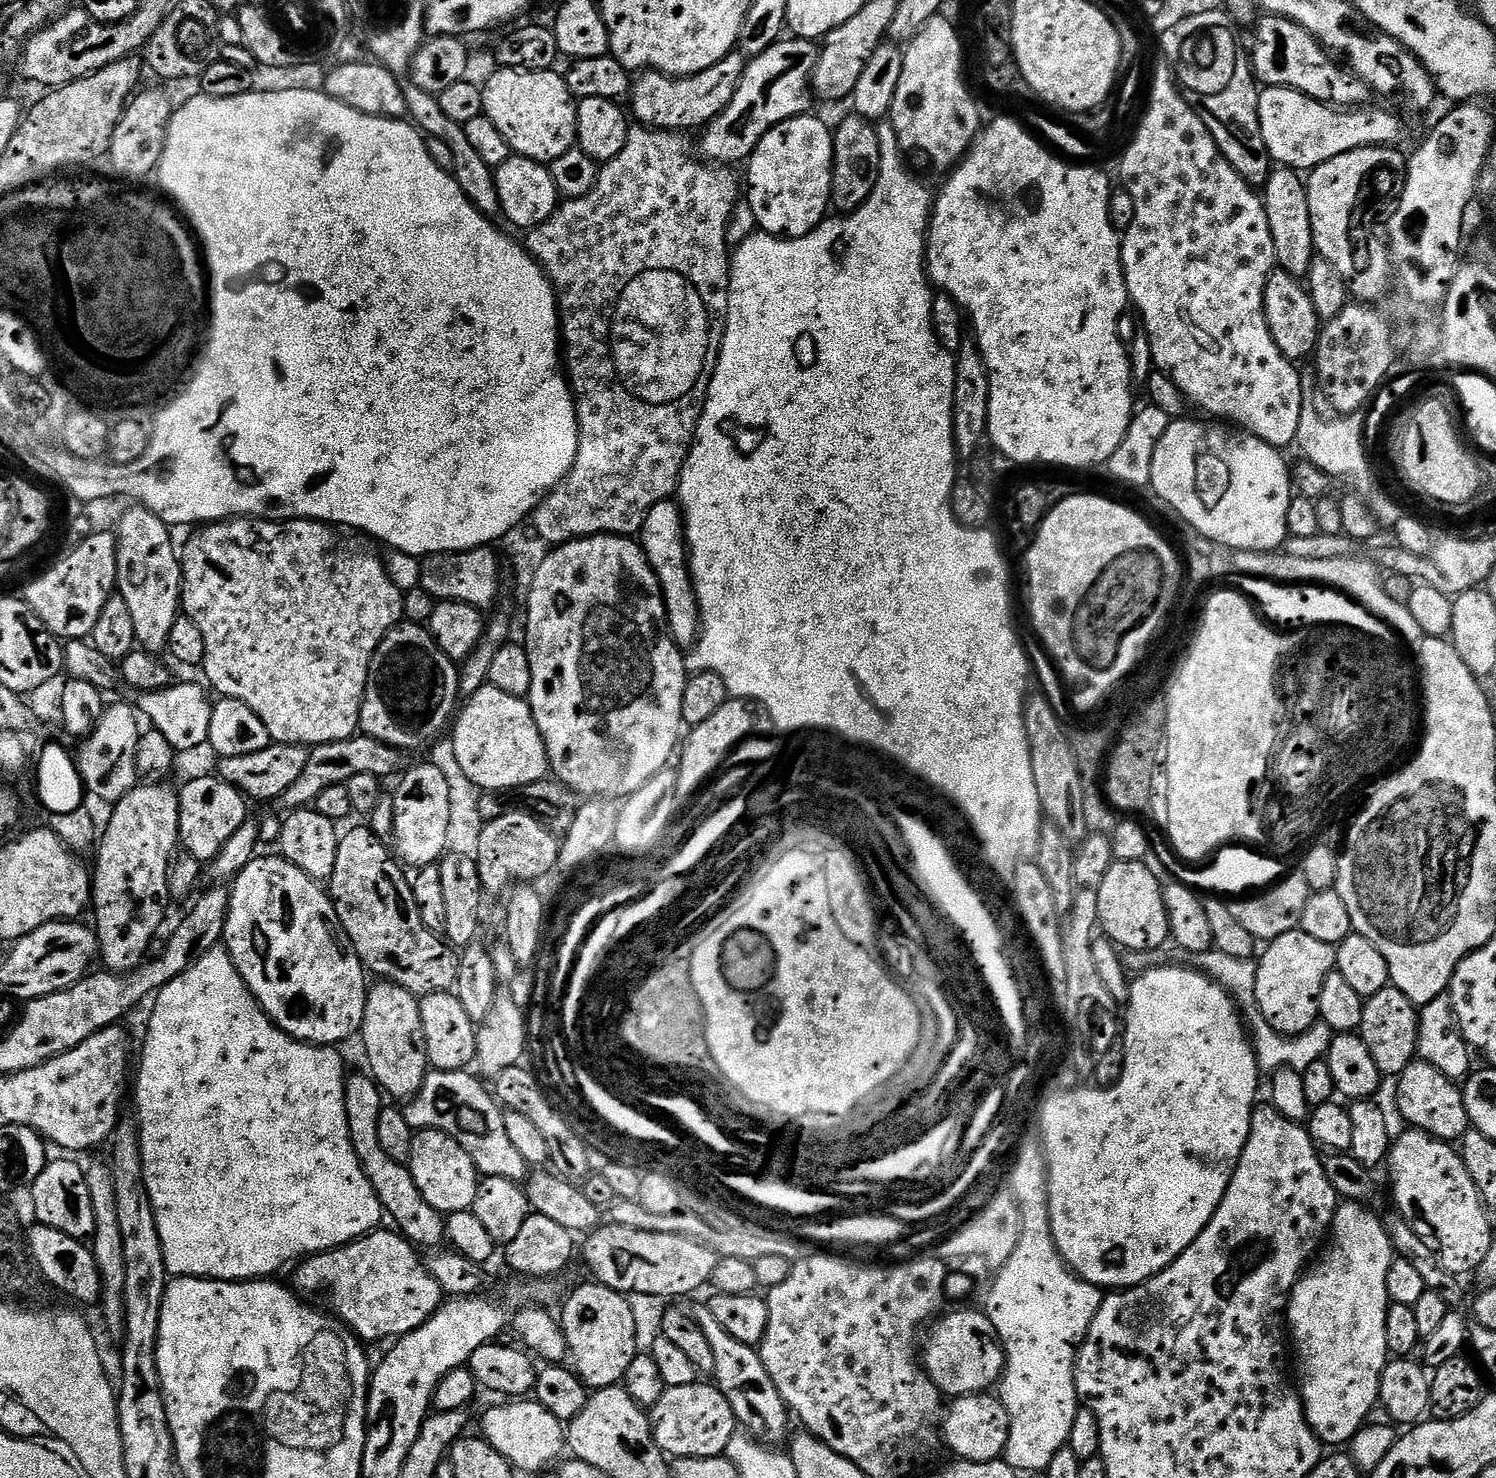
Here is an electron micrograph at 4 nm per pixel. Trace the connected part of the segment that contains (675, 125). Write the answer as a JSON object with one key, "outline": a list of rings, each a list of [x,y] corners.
{"outline":[[[733,50],[728,55],[693,76],[665,76],[662,72],[644,70],[635,77],[630,88],[630,101],[632,100],[631,115],[637,116],[641,125],[661,130],[688,130],[707,126],[711,120],[728,104],[729,98],[734,94],[736,83],[744,73],[746,60],[739,51]]]}

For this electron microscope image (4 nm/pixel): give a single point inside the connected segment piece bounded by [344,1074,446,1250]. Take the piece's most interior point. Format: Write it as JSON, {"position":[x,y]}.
{"position":[418,1222]}

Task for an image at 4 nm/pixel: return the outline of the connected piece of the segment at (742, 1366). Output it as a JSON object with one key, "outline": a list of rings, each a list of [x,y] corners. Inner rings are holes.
{"outline":[[[700,1310],[700,1313],[695,1313],[694,1319],[700,1325],[702,1334],[706,1334],[706,1342],[710,1342],[710,1350],[714,1350],[715,1387],[720,1389],[727,1400],[736,1400],[736,1394],[740,1394],[744,1400],[748,1400],[754,1406],[754,1410],[760,1412],[762,1418],[768,1418],[764,1414],[766,1412],[764,1408],[768,1408],[768,1406],[774,1408],[774,1414],[776,1412],[782,1414],[782,1420],[774,1420],[774,1422],[766,1420],[770,1430],[772,1430],[770,1434],[774,1438],[765,1438],[763,1441],[769,1446],[779,1445],[785,1439],[785,1433],[790,1428],[790,1410],[782,1410],[782,1406],[785,1404],[784,1399],[778,1394],[778,1390],[762,1362],[759,1351],[751,1344],[738,1342],[738,1338],[730,1338],[730,1334],[726,1334],[726,1330],[722,1330],[722,1326],[718,1326],[718,1321],[707,1310]]]}

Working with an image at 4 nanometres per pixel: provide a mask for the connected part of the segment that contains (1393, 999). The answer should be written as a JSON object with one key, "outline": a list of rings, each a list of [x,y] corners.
{"outline":[[[1391,986],[1378,990],[1378,994],[1367,997],[1362,1010],[1362,1022],[1358,1029],[1360,1041],[1370,1050],[1370,1058],[1374,1058],[1374,1066],[1378,1066],[1381,1077],[1398,1078],[1417,1059],[1416,1039],[1420,1018],[1417,1005],[1402,994],[1402,990]]]}

